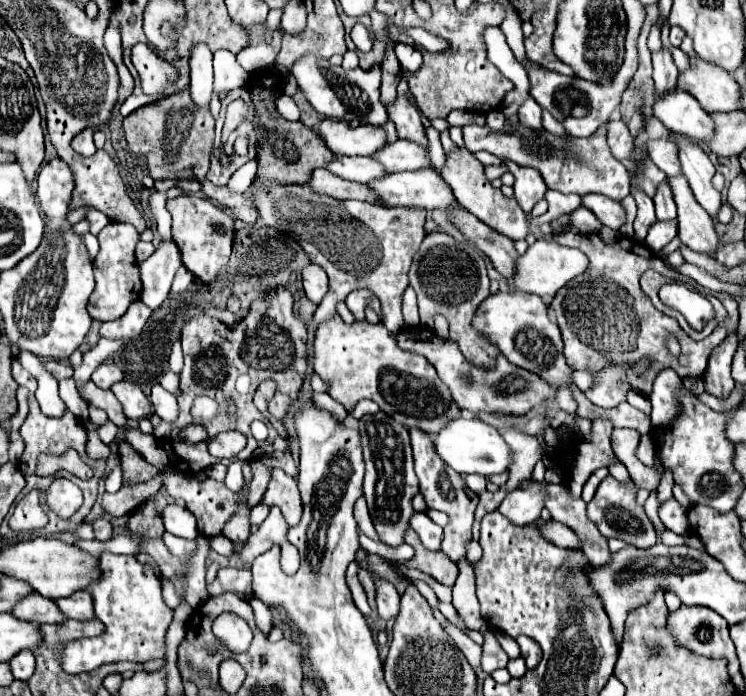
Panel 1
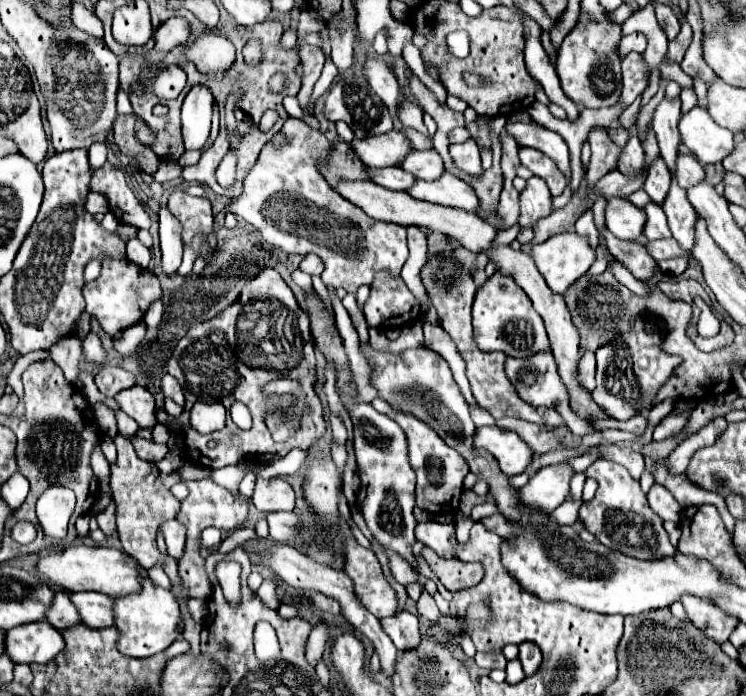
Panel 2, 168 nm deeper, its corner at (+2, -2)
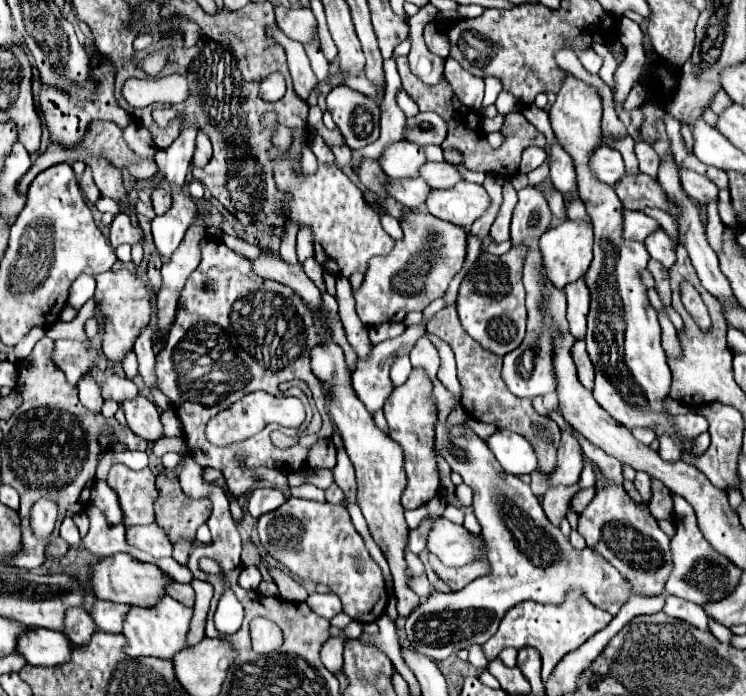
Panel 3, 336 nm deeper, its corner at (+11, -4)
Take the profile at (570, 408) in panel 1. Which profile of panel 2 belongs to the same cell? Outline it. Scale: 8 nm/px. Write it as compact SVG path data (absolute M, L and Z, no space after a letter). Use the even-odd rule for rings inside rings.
M587 353L587 355L581 357L577 381L587 391L595 389L595 353Z

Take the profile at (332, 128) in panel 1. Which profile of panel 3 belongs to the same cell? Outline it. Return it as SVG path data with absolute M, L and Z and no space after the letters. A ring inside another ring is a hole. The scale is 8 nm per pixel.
M410 141L392 143L380 159L380 165L382 165L384 173L390 179L418 177L418 171L424 163L426 163L424 149L416 143L410 143Z

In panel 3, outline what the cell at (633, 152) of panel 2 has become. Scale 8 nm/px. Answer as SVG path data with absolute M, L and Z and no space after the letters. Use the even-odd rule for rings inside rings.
M644 173L626 175L616 185L616 193L618 193L624 209L642 211L646 207L658 207L668 213L672 211L672 207L668 207L668 195L664 195L664 189L660 187L658 179L652 179Z

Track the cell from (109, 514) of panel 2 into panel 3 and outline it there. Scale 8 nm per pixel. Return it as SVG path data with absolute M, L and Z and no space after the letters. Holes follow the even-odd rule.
M96 481L92 487L92 495L90 495L90 503L96 505L112 525L122 523L124 513L120 511L120 503L116 499L116 491L112 491L112 487L108 487L106 481Z

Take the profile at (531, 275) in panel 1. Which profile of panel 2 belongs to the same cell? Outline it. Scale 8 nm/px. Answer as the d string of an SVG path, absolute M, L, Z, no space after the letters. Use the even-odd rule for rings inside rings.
M559 233L531 247L531 257L553 293L565 293L595 261L595 251L577 233Z

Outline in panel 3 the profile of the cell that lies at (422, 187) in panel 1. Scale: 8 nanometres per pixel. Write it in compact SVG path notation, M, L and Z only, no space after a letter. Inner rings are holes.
M460 181L452 189L434 189L428 195L426 209L438 219L460 227L470 227L490 207L490 197L482 185Z

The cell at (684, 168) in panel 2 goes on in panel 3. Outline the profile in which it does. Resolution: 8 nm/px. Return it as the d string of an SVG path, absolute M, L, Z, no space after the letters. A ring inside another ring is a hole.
M680 169L680 181L682 181L684 193L690 199L694 199L694 201L698 201L702 205L706 205L706 203L710 203L710 201L714 201L718 197L718 187L708 177L696 175L690 169Z

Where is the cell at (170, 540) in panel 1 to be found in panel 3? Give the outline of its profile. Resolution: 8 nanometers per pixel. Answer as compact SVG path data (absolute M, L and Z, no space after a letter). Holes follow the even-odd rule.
M156 523L142 525L142 527L128 527L126 543L130 547L136 547L136 549L156 557L156 559L172 555L172 543L168 541L168 535L164 533L164 529L160 529Z

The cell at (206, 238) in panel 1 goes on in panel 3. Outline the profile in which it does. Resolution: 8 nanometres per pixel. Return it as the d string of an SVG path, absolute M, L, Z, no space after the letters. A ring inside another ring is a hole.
M156 187L152 191L152 195L150 195L150 201L152 201L152 207L154 207L156 215L166 213L170 209L170 205L172 205L172 197L164 187Z

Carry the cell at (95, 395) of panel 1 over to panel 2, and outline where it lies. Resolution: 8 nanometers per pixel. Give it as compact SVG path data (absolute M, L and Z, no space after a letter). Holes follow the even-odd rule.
M117 411L115 413L117 417L117 437L113 439L115 445L117 445L117 463L111 467L111 491L113 491L113 501L117 505L117 533L119 533L119 541L123 545L123 551L133 557L143 569L151 569L153 565L161 563L165 573L169 575L171 583L173 583L173 593L177 597L181 597L181 613L184 618L185 626L183 632L183 638L190 644L190 652L197 656L200 654L200 632L202 623L195 622L187 608L187 593L181 591L181 585L179 585L179 575L177 575L177 561L173 557L167 557L159 551L157 543L155 543L155 533L157 533L157 527L167 521L167 519L173 519L177 515L177 509L179 509L179 501L171 495L171 491L161 483L159 479L159 471L153 463L147 463L147 461L141 461L131 445L131 437L139 431L139 425L129 417L125 415L123 411Z

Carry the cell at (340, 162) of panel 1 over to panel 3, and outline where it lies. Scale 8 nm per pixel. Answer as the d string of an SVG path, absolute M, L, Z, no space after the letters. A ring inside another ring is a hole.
M418 177L418 179L392 179L388 191L404 207L422 209L428 199L428 191L432 189L428 187L428 183L424 183L424 179Z

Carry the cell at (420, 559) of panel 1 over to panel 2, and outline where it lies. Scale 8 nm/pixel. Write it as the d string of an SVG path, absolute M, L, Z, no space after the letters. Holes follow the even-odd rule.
M423 547L421 557L429 563L431 571L449 591L473 587L483 579L483 567L479 563L461 563L459 559L445 559L431 551L429 547Z

